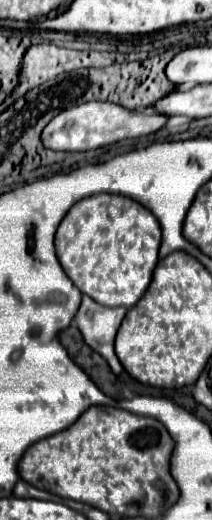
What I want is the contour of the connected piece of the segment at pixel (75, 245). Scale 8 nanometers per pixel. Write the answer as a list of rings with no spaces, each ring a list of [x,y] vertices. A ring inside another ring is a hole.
[[[96,194],[76,202],[56,232],[56,254],[82,294],[104,306],[134,306],[152,282],[162,244],[156,216],[122,194]]]

